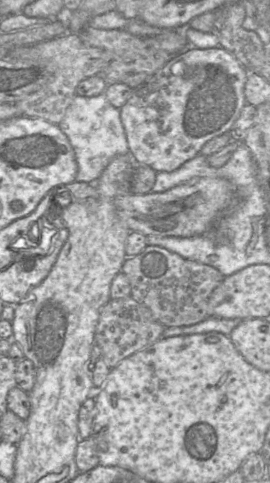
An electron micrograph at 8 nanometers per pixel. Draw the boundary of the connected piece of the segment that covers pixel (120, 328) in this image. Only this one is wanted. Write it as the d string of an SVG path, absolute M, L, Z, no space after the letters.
M131 296L121 299L110 299L101 309L98 324L95 330L94 344L97 344L103 354L104 361L106 365L113 369L115 368L122 360L133 355L134 353L142 350L143 348L153 344L159 340L162 336L162 333L165 329L163 326L152 314L150 309L145 305L137 302Z

